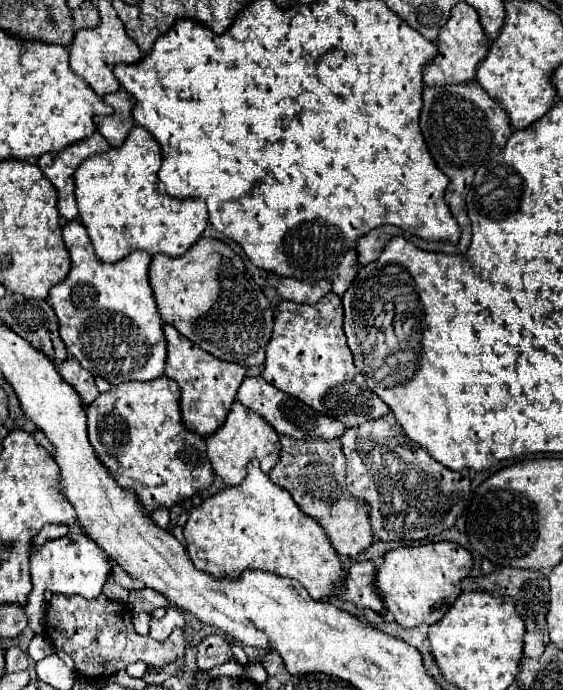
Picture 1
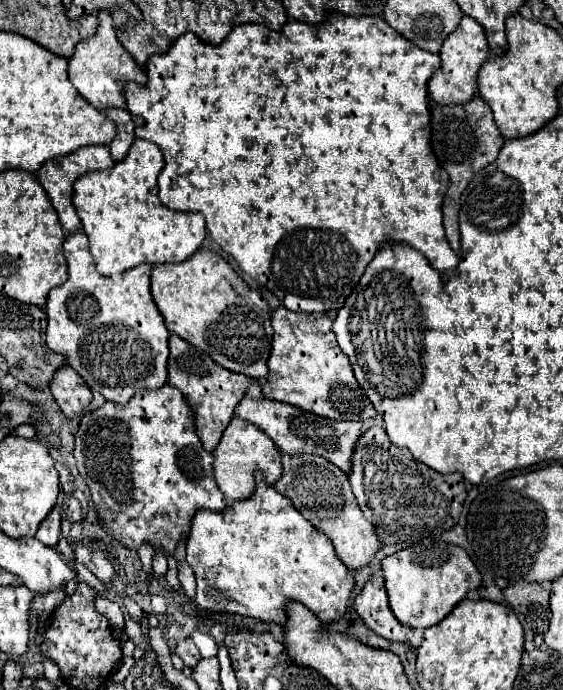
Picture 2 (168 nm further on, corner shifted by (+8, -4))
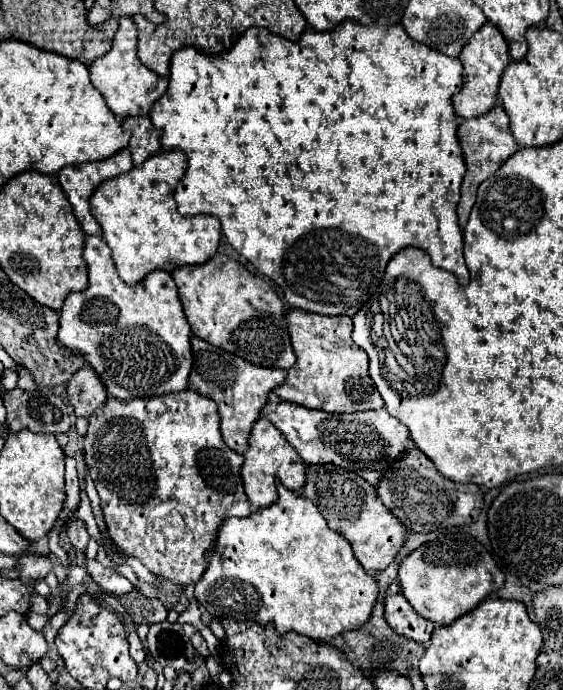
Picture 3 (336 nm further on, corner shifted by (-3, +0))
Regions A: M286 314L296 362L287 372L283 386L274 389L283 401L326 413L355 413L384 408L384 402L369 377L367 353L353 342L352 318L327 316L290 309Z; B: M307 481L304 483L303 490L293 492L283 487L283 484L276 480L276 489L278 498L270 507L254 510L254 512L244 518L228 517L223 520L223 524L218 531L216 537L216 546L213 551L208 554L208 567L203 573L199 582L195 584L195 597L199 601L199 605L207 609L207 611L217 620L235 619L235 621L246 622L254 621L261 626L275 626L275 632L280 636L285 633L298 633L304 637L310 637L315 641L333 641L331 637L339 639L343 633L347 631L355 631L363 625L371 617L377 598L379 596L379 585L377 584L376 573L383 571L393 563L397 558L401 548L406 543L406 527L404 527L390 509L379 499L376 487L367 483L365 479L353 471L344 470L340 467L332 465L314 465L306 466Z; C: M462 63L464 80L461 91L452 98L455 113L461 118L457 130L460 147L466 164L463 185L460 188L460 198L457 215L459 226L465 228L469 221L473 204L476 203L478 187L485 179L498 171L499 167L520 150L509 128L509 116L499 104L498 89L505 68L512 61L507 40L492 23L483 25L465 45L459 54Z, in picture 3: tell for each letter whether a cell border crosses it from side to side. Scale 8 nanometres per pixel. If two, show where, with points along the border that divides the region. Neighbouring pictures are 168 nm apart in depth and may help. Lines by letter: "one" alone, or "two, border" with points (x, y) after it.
A: one
B: two, border (299, 494), (306, 497), (320, 512), (327, 525), (348, 542), (356, 560), (375, 574)
C: two, border (498, 102), (479, 116), (461, 120)

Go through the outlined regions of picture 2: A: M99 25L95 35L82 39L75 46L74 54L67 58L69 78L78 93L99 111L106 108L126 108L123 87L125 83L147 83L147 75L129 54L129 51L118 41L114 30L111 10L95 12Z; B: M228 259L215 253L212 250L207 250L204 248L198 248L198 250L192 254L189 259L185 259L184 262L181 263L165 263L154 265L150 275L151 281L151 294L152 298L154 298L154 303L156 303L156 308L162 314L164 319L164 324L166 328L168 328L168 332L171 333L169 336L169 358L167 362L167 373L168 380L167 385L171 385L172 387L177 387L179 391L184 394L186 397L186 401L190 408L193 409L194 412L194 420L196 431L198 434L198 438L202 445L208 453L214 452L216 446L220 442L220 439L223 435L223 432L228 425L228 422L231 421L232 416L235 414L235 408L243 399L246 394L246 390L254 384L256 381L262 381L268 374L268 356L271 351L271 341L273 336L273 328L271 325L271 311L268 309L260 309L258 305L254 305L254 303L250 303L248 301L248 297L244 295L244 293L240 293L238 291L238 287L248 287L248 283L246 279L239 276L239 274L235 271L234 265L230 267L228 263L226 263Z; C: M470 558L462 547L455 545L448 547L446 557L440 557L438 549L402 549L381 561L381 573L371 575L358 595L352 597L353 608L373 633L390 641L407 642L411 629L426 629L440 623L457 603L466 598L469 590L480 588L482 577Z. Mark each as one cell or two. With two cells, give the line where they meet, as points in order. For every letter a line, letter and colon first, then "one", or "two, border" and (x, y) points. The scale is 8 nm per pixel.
A: one
B: two, border (171, 334), (175, 333), (187, 340), (221, 366), (235, 372), (242, 372), (256, 380)
C: two, border (381, 572), (391, 612), (399, 622), (411, 628)

